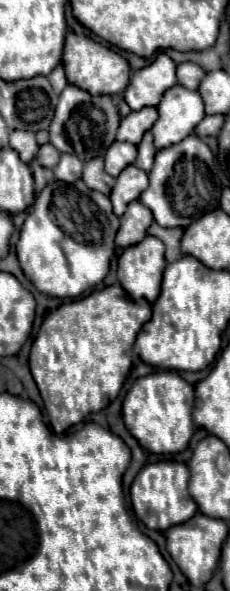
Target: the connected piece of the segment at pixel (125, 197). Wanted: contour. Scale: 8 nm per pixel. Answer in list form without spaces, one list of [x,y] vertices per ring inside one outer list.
[[[134,164],[124,168],[124,172],[120,172],[120,176],[116,178],[116,186],[110,194],[116,216],[122,216],[126,212],[126,206],[136,200],[144,192],[144,188],[148,188],[148,174]]]

